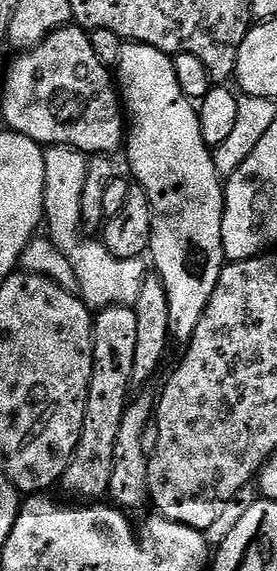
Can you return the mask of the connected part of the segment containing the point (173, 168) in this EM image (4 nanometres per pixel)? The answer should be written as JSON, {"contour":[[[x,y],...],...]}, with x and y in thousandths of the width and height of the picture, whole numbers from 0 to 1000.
{"contour":[[[440,74],[415,144],[458,203],[458,242],[444,257],[455,266],[466,263],[477,312],[491,326],[531,338],[552,375],[534,445],[552,447],[563,480],[603,506],[603,538],[617,541],[610,585],[635,599],[643,594],[653,604],[668,604],[704,583],[704,569],[718,569],[718,555],[733,555],[733,541],[747,541],[747,527],[762,527],[791,478],[819,459],[805,436],[805,308],[776,296],[769,266],[733,247],[726,203],[700,175],[679,173],[661,156],[646,156],[632,114],[614,98],[527,75]]]}

